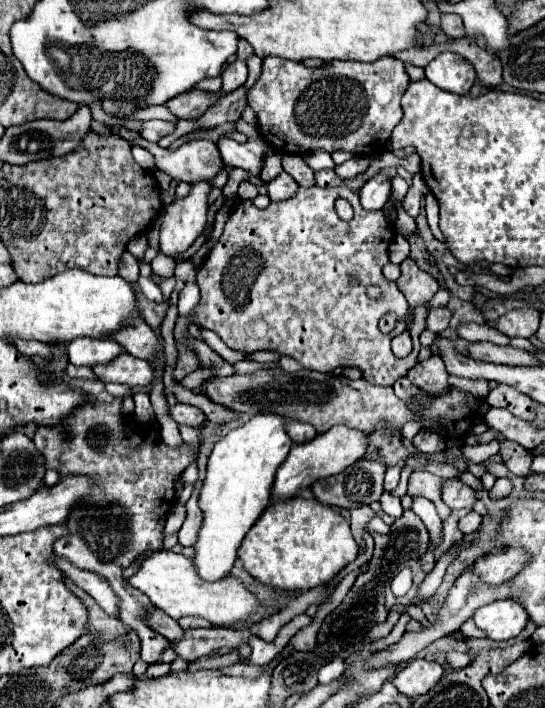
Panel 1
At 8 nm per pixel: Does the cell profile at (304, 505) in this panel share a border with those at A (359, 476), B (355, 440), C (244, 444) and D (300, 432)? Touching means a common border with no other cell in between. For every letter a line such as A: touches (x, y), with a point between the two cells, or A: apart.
A: touches (322, 503)
B: touches (285, 499)
C: touches (250, 528)
D: apart

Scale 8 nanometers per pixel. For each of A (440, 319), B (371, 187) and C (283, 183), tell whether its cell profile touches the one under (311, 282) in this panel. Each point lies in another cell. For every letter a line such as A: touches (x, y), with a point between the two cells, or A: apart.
A: touches (426, 317)
B: touches (364, 207)
C: touches (287, 197)

